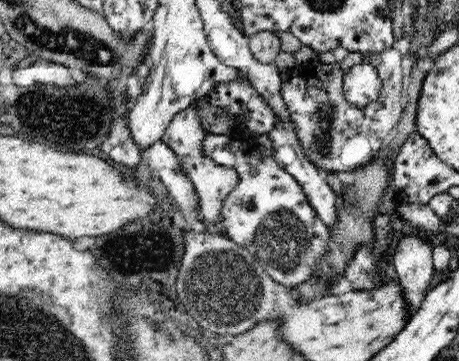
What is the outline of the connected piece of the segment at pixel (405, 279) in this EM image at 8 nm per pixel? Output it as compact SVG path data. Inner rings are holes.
M415 231L406 232L406 236L396 246L392 261L397 270L397 280L407 292L407 304L411 304L414 314L430 288L434 275L432 250L434 246Z

